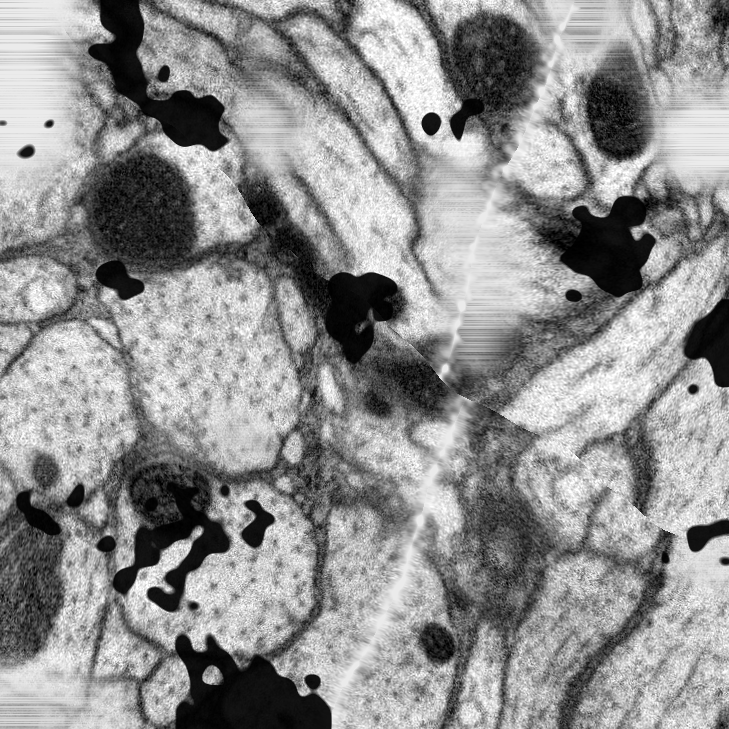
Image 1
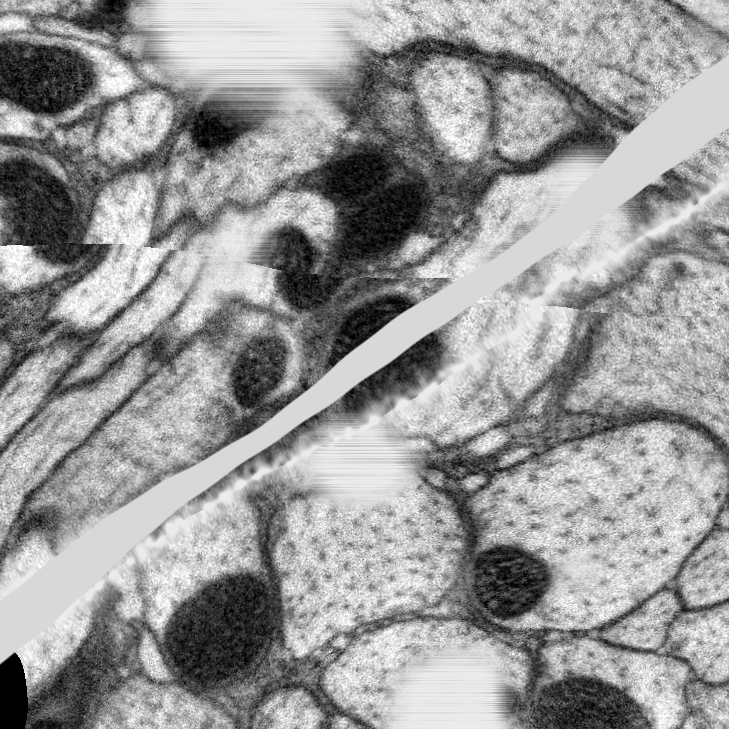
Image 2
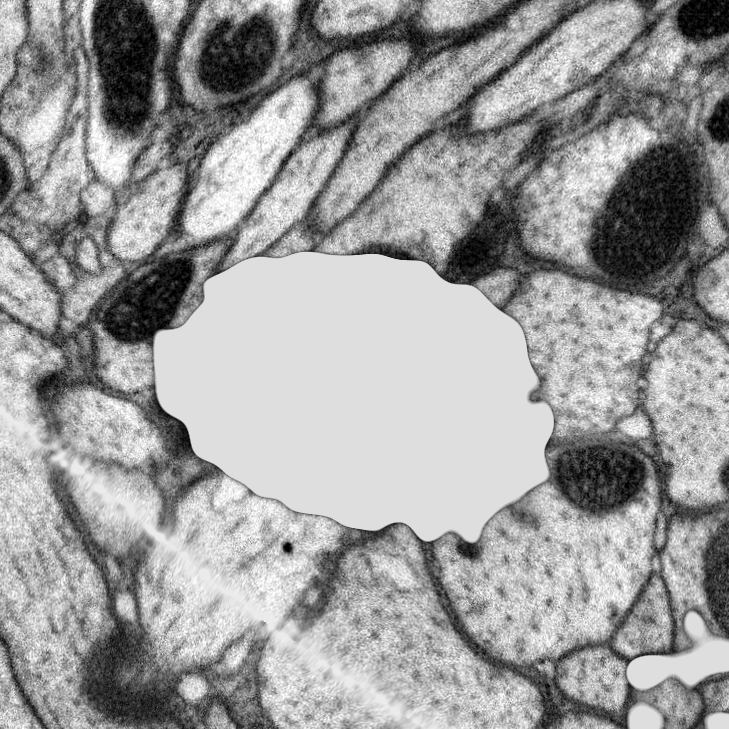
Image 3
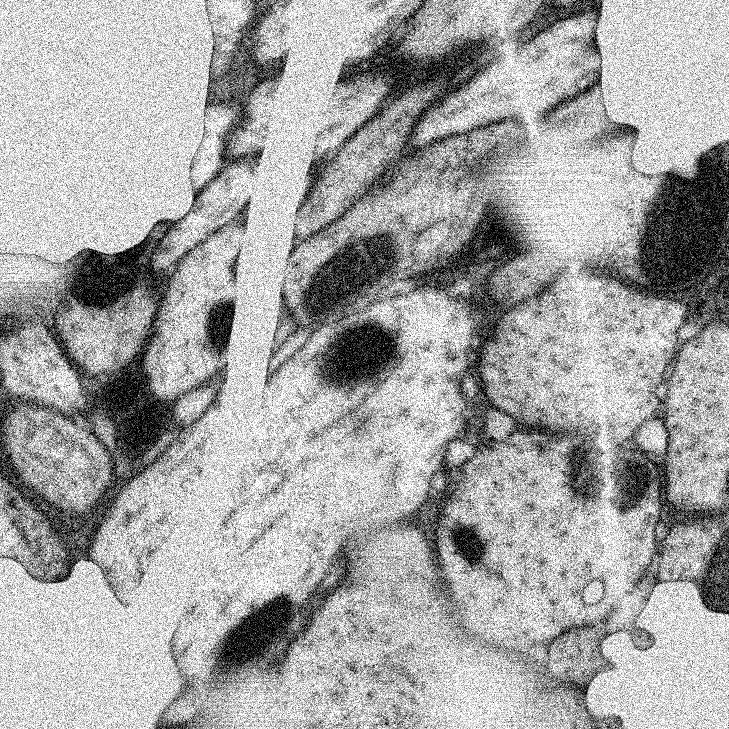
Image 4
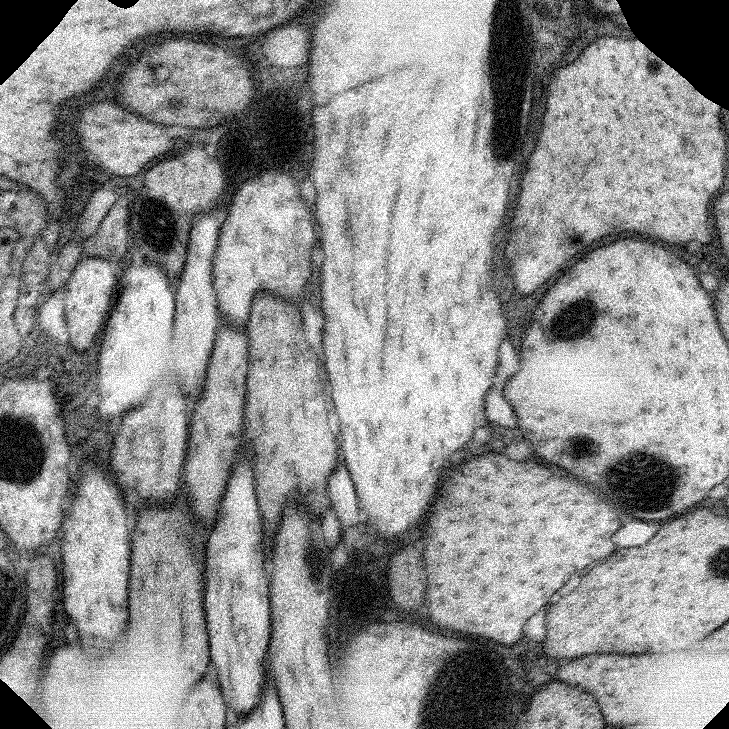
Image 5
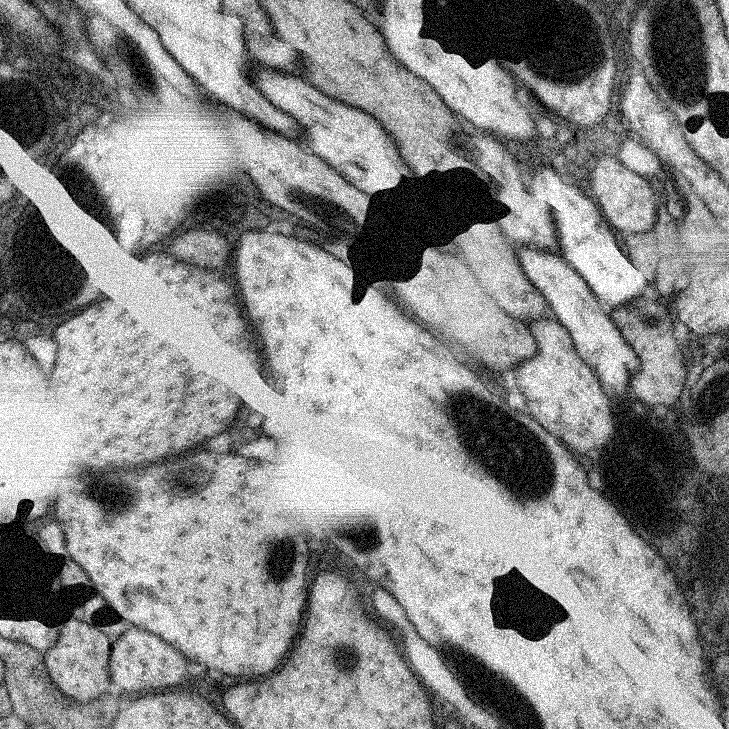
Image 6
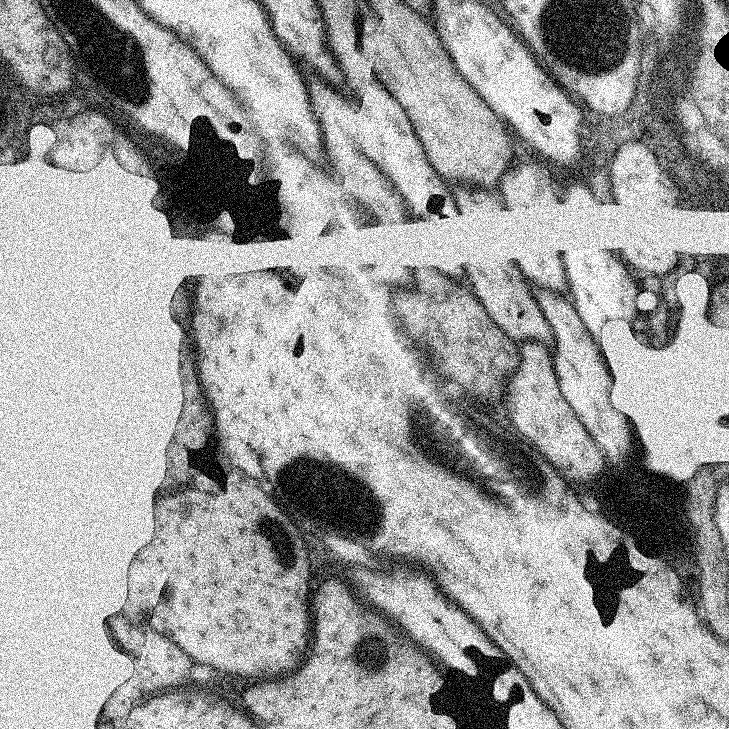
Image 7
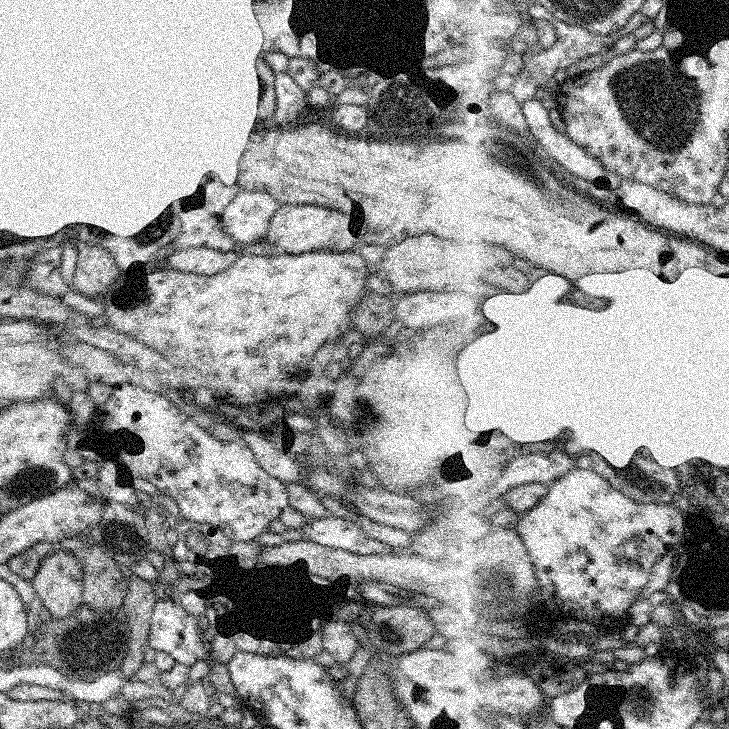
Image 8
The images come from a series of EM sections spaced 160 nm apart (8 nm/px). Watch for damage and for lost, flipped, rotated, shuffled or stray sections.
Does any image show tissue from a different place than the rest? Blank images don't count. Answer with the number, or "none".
8

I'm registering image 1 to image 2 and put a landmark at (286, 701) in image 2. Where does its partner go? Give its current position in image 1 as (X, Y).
(48, 283)

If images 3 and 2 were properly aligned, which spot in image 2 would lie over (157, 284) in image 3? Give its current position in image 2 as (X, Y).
(218, 114)

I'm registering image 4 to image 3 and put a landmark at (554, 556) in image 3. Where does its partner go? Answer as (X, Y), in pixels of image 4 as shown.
(547, 545)

